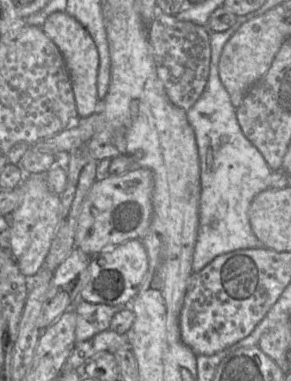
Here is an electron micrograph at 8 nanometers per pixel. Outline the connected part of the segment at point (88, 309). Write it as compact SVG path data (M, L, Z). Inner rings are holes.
M79 299L73 307L77 316L75 330L76 342L86 341L96 334L108 330L112 317L129 306L130 304L114 306L94 304Z

